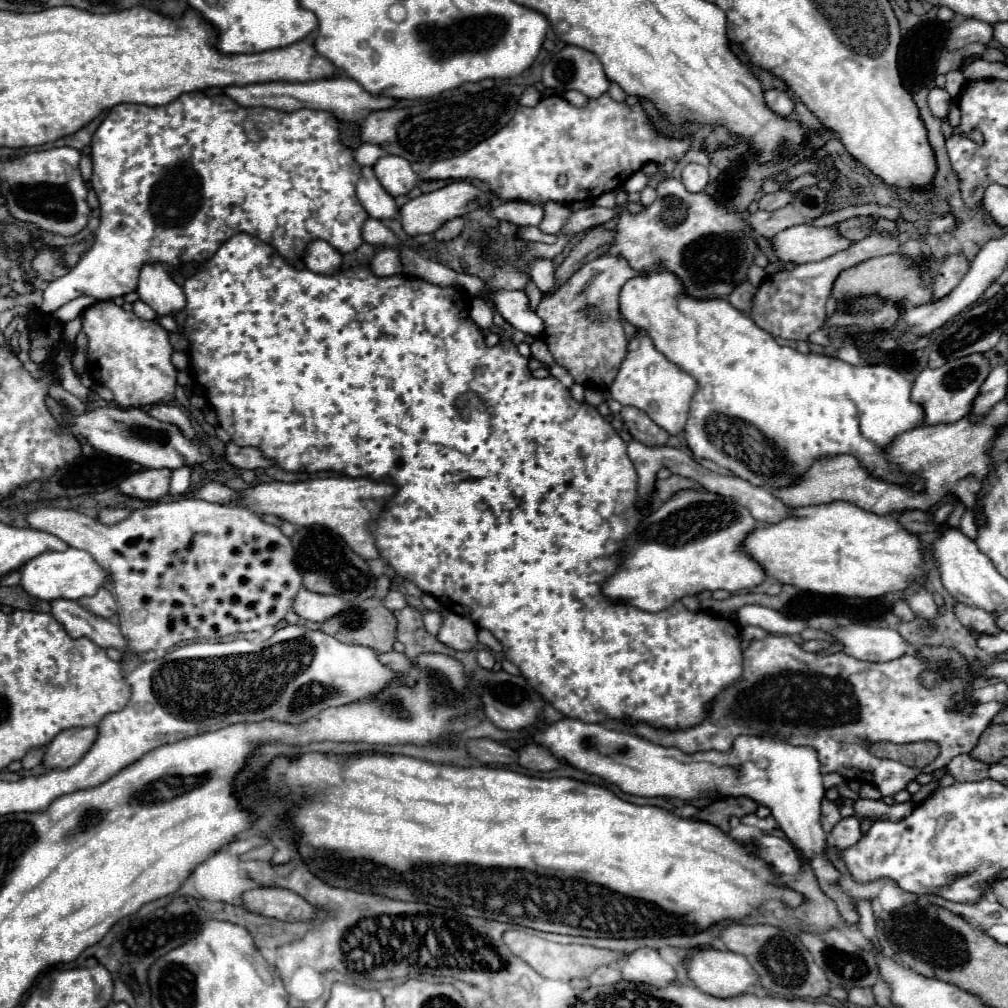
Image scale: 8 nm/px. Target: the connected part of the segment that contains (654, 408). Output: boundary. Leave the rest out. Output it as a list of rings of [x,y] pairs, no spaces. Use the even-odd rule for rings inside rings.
[[[639,332],[635,340],[627,346],[627,358],[621,364],[621,370],[609,388],[609,394],[613,400],[617,400],[621,406],[635,406],[651,416],[655,424],[659,424],[663,430],[667,430],[671,436],[679,434],[687,422],[689,402],[695,394],[695,380],[681,372],[675,364],[671,364],[661,352],[655,350],[649,336]]]

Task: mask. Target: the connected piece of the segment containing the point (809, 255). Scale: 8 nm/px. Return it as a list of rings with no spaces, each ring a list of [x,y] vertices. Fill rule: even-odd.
[[[811,224],[791,226],[771,238],[775,256],[781,262],[819,262],[851,246],[835,228],[815,228]]]

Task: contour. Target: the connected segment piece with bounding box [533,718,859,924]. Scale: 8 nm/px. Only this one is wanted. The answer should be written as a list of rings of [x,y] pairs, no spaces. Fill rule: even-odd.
[[[563,718],[543,730],[537,730],[533,740],[535,744],[547,748],[555,758],[565,760],[581,772],[599,776],[609,784],[617,784],[627,794],[693,800],[701,796],[715,798],[717,792],[721,796],[747,796],[757,804],[767,806],[785,836],[809,862],[819,888],[837,904],[841,918],[847,924],[859,924],[855,902],[839,886],[841,874],[825,854],[827,836],[819,822],[825,788],[821,784],[819,760],[813,748],[783,744],[775,738],[739,736],[731,752],[697,752],[687,756],[677,748],[653,744],[627,730],[611,730],[603,724],[585,724],[573,718]]]

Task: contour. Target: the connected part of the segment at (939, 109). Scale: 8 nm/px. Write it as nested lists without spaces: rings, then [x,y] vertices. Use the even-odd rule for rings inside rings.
[[[933,88],[929,92],[929,108],[937,118],[947,118],[949,112],[949,104],[951,104],[951,96],[947,94],[945,88]]]

